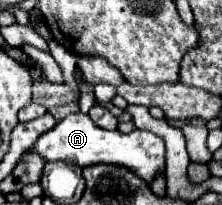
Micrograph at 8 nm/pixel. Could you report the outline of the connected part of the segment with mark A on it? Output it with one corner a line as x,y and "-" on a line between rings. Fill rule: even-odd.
74,113
62,119
52,131
44,133
30,151
36,151
48,161
66,161
78,167
88,167
98,163
118,165
132,171
148,185
154,181
158,173
166,171
166,147
160,135
154,135
150,131
140,131
140,129
134,129
132,133
106,131
94,125
94,121
84,113

